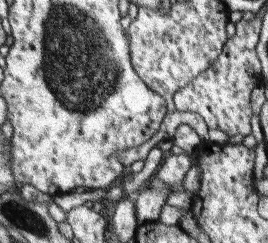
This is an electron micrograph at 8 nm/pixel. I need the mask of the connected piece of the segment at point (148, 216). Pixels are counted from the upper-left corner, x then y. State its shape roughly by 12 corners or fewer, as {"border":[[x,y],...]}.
{"border":[[147,183],[135,200],[137,224],[158,221],[169,184],[161,188]]}

